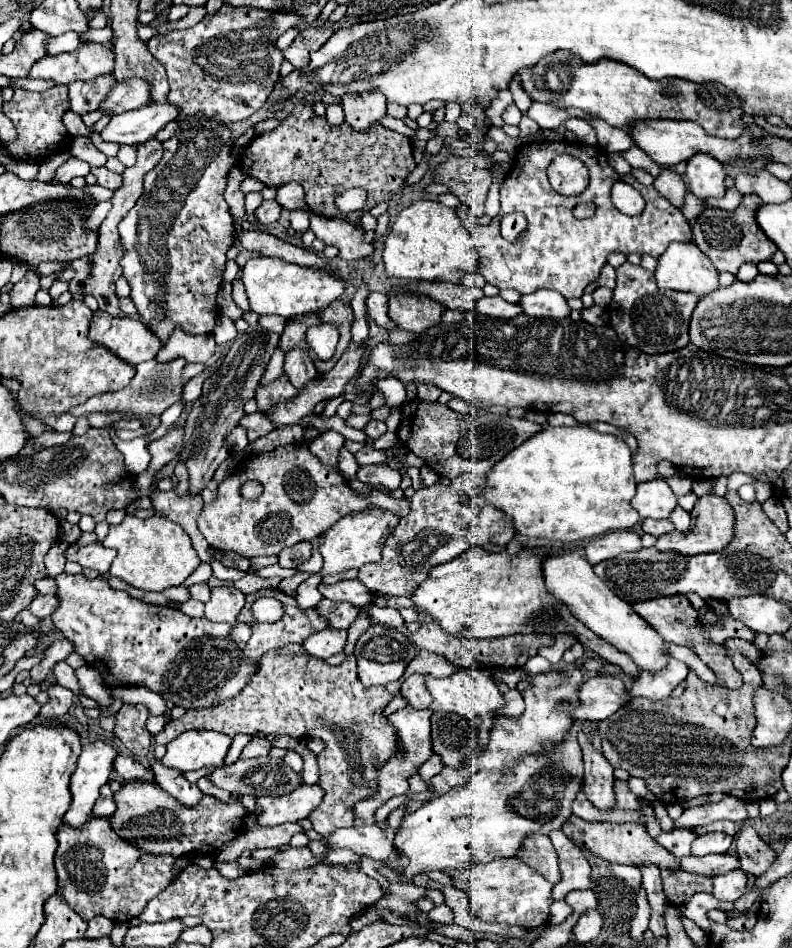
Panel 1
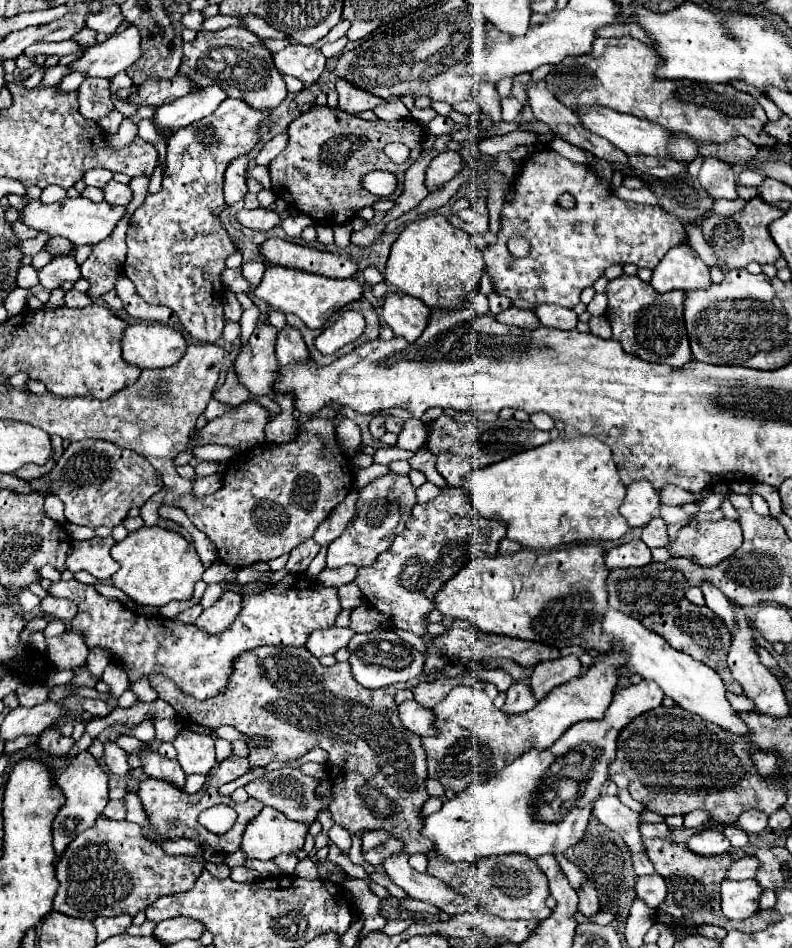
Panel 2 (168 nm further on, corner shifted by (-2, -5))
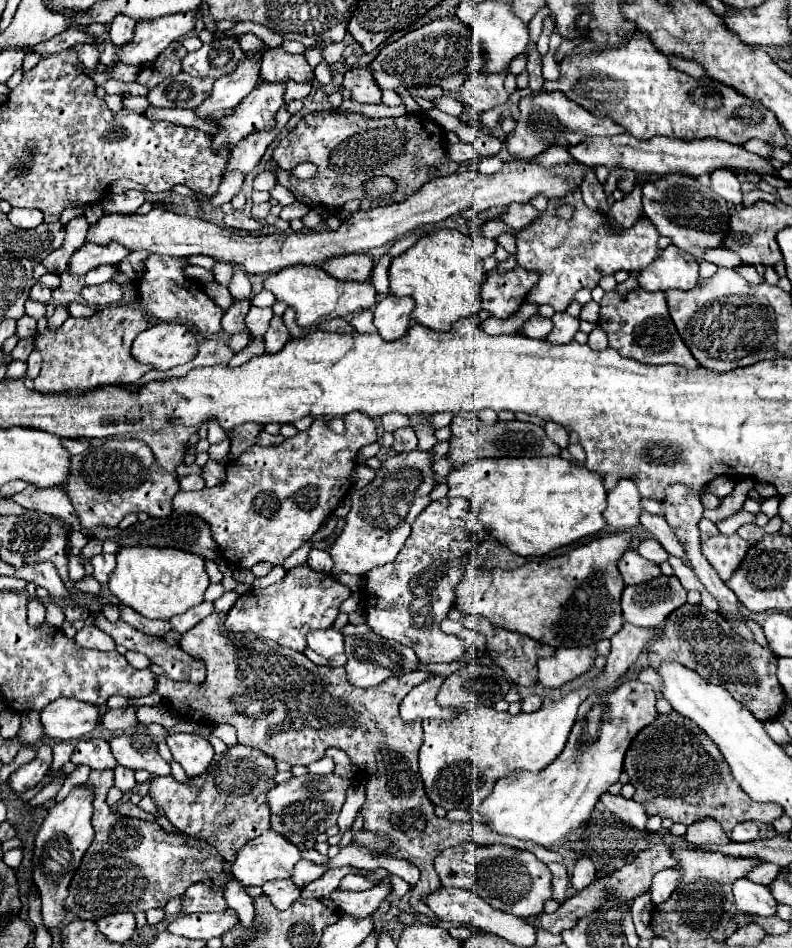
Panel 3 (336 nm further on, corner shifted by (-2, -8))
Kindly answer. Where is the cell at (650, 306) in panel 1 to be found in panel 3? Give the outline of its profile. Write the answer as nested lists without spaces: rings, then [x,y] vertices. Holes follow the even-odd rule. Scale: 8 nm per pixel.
[[[636,288],[626,296],[606,292],[600,302],[598,326],[608,334],[608,346],[618,350],[622,356],[634,358],[642,364],[680,364],[684,368],[696,368],[698,362],[682,342],[676,326],[668,318],[668,306],[664,292],[646,292]]]

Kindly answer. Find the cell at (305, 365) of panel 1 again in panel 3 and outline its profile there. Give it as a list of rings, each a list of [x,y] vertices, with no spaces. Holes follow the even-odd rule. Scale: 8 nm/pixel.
[[[274,316],[268,324],[268,330],[264,332],[264,344],[266,344],[266,352],[276,352],[280,350],[280,346],[284,346],[284,342],[290,338],[282,316]]]

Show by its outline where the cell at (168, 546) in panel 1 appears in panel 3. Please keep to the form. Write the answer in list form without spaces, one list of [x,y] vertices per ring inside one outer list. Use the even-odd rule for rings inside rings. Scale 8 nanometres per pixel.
[[[132,546],[130,550],[120,550],[116,562],[118,566],[108,582],[110,592],[122,604],[134,608],[146,618],[170,620],[172,616],[184,614],[188,608],[204,600],[204,592],[210,584],[204,560],[196,554],[188,554],[176,548]]]

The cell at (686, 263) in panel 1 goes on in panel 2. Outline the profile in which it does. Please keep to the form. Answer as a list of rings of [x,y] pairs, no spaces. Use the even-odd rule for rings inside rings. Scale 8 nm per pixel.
[[[684,243],[672,247],[664,255],[664,259],[654,269],[650,285],[658,293],[668,293],[674,289],[696,291],[708,289],[712,285],[712,279],[708,265],[688,243]]]

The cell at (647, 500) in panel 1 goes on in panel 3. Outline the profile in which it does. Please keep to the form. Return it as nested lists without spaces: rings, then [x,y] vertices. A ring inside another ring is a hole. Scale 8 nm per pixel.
[[[620,480],[614,490],[608,492],[608,508],[604,510],[604,520],[614,530],[630,530],[638,524],[642,512],[640,492],[630,480]]]

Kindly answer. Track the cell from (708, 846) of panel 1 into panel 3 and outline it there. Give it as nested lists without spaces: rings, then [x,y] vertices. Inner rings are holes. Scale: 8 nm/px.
[[[702,818],[700,822],[694,822],[686,828],[684,840],[702,846],[702,844],[726,844],[730,838],[714,818]]]

